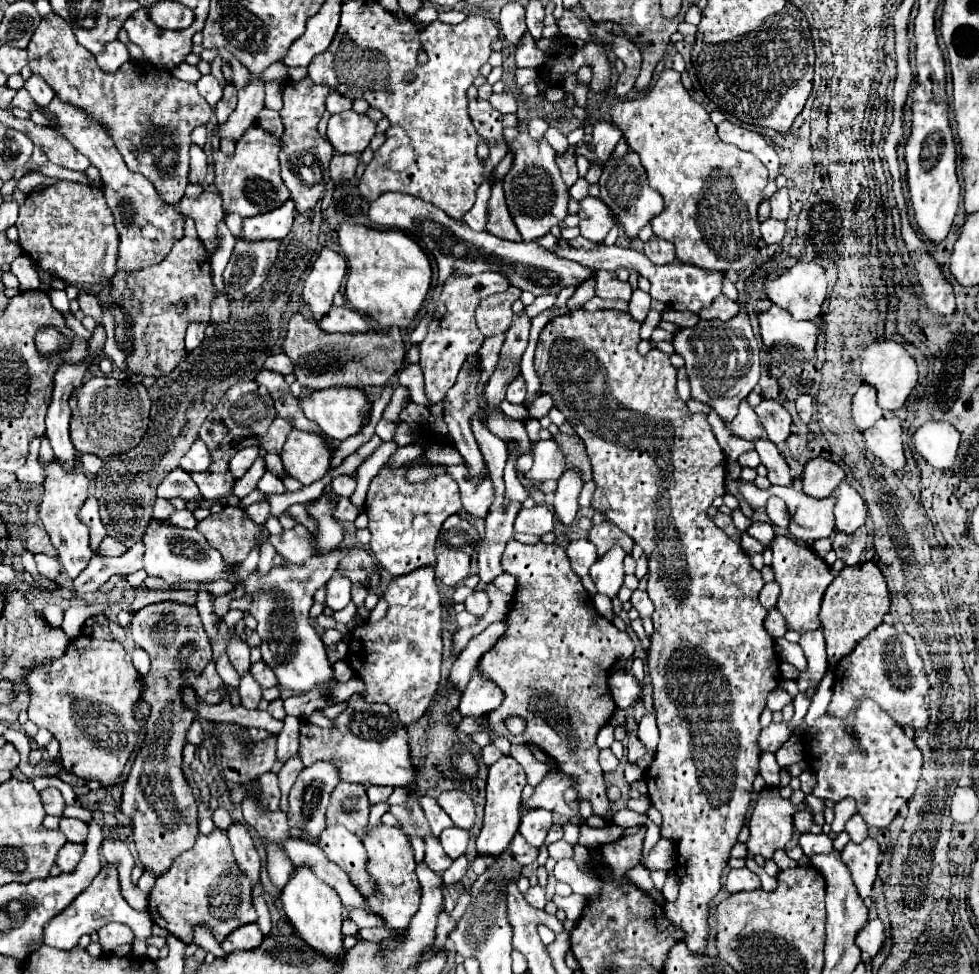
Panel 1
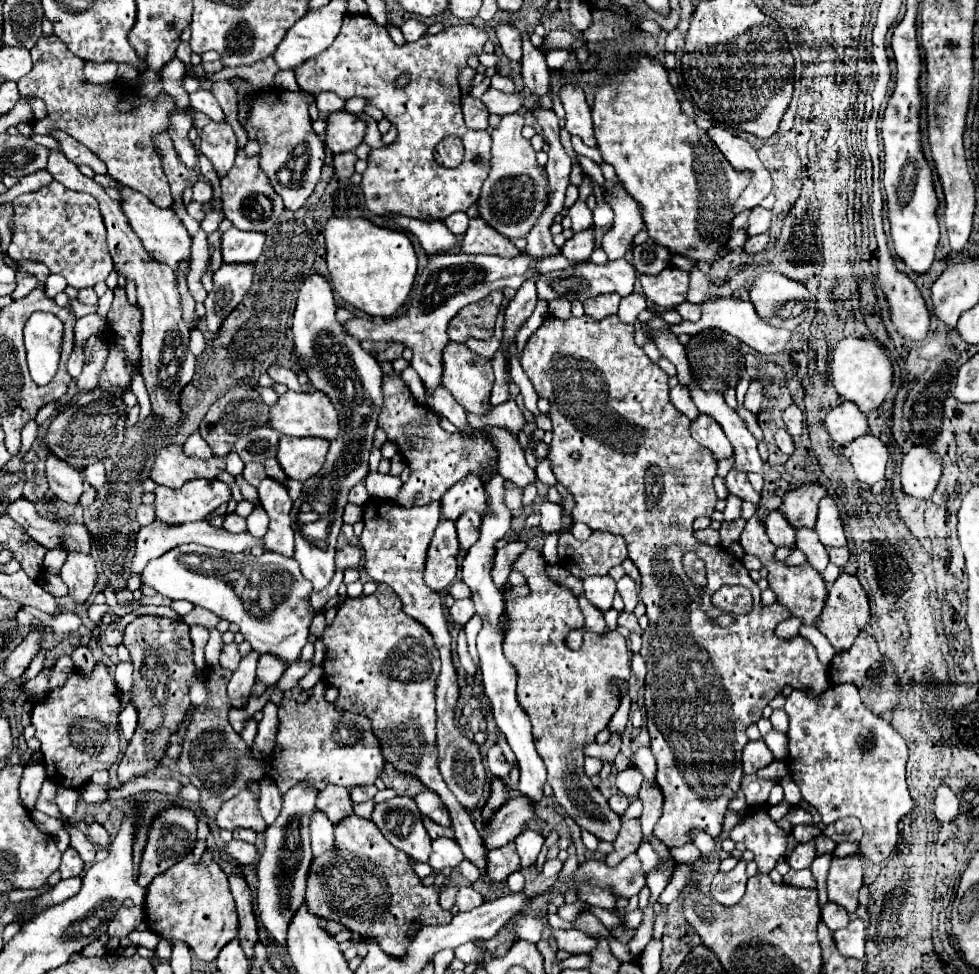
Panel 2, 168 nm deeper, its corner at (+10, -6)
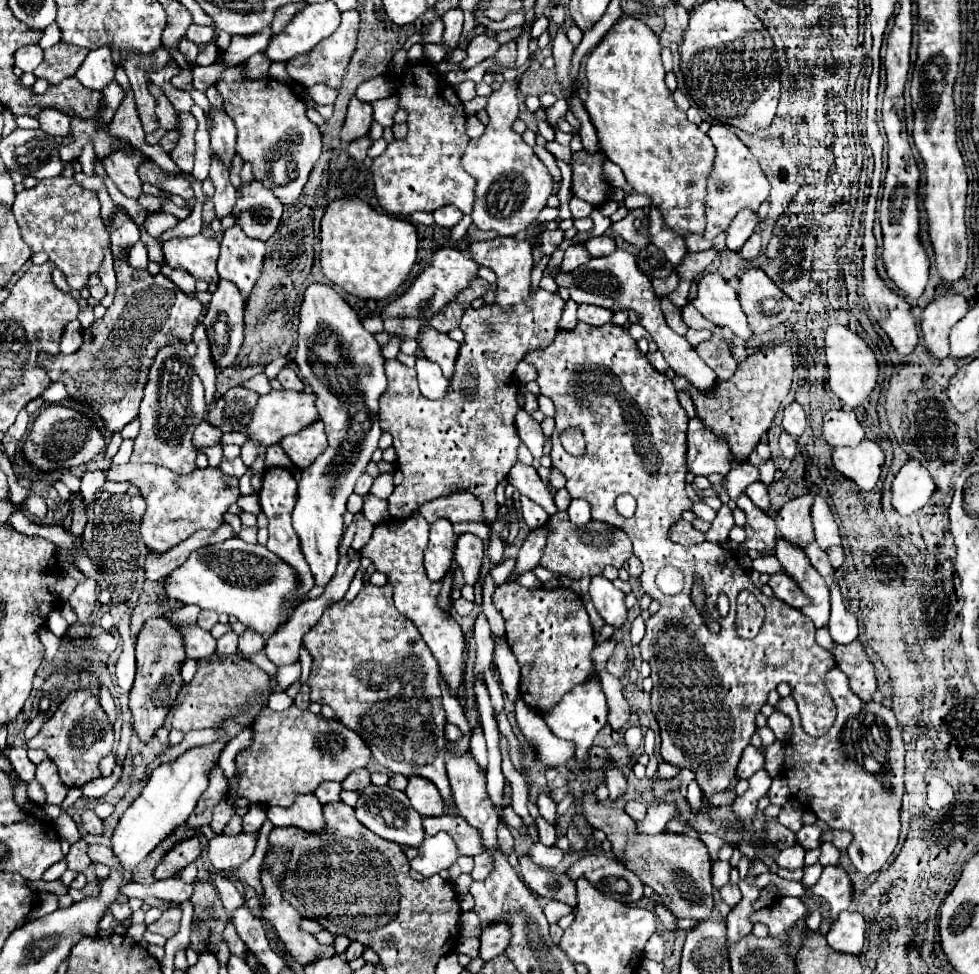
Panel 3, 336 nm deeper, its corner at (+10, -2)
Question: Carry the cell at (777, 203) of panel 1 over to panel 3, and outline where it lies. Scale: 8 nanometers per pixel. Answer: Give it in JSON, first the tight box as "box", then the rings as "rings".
{"box":[726,210,760,250],"rings":[[[740,210],[738,216],[732,220],[732,224],[728,226],[726,248],[730,248],[730,250],[740,250],[740,248],[744,246],[744,242],[752,236],[752,232],[756,230],[758,224],[760,224],[758,212]]]}

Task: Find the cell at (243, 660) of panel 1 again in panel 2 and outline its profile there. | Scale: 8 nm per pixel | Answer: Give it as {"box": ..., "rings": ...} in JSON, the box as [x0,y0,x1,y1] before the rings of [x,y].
{"box":[220,642,240,670],"rings":[[[232,642],[232,644],[226,644],[222,646],[222,654],[220,654],[220,666],[222,668],[230,668],[234,670],[238,664],[240,664],[240,652],[238,652],[238,646]]]}

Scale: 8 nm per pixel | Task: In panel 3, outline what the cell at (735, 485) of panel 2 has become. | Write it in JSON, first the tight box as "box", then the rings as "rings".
{"box":[746,482,768,510],"rings":[[[754,482],[746,488],[746,496],[762,510],[768,508],[768,492],[766,492],[766,486],[762,482]]]}

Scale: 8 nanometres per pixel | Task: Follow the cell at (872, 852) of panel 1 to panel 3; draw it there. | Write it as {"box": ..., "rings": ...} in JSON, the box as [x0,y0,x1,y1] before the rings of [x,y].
{"box":[810,864,852,934],"rings":[[[840,864],[824,866],[824,872],[822,872],[820,880],[810,890],[812,890],[812,894],[818,894],[820,898],[824,898],[830,904],[830,918],[822,920],[822,924],[818,928],[822,934],[826,934],[830,924],[838,918],[838,914],[848,910],[850,904],[852,904],[850,876]]]}

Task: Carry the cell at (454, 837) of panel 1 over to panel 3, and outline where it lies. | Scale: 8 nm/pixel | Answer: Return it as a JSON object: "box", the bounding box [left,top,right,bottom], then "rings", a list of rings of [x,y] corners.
{"box":[410,832,460,876],"rings":[[[438,832],[436,836],[424,838],[422,846],[418,848],[418,856],[410,862],[410,866],[422,876],[432,876],[448,870],[458,860],[458,856],[460,854],[454,840],[446,832]]]}

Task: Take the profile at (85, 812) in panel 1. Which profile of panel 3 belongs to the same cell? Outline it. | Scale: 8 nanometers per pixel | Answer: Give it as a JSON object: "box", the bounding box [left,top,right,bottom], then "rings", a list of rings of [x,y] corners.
{"box":[28,780,46,804],"rings":[[[32,780],[32,782],[28,784],[28,796],[30,796],[30,800],[34,800],[36,804],[44,804],[44,800],[46,800],[46,794],[44,794],[44,790],[40,788],[40,784],[38,784],[36,780]]]}

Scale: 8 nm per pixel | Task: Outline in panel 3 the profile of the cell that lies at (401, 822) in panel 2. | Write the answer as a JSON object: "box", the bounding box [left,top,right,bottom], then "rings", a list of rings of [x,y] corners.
{"box":[356,784,424,848],"rings":[[[370,784],[360,792],[360,800],[356,806],[356,818],[374,834],[378,834],[384,840],[396,842],[400,846],[414,846],[420,848],[424,840],[424,828],[422,828],[422,816],[408,804],[408,796],[400,790],[392,790],[388,786],[374,786]]]}

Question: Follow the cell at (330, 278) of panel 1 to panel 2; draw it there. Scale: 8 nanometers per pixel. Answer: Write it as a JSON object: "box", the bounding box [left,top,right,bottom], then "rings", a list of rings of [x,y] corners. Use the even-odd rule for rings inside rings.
{"box":[292,274,382,590],"rings":[[[314,274],[310,276],[300,292],[298,302],[294,310],[294,346],[296,354],[300,356],[300,364],[304,372],[308,374],[314,390],[324,392],[330,402],[334,404],[338,418],[340,418],[340,432],[334,440],[330,440],[330,450],[326,456],[324,466],[318,474],[308,478],[302,484],[302,494],[294,502],[292,508],[292,528],[296,534],[296,552],[294,558],[300,564],[304,578],[308,578],[314,586],[314,590],[324,590],[332,576],[334,576],[334,554],[336,554],[336,538],[340,534],[342,526],[342,514],[344,506],[348,504],[348,492],[364,482],[368,476],[368,456],[374,442],[374,430],[378,428],[378,412],[382,408],[382,368],[380,362],[370,356],[356,338],[352,338],[344,326],[336,320],[338,304],[334,300],[332,288],[326,278]],[[334,376],[340,376],[342,386],[334,382]],[[326,520],[328,522],[328,538],[326,548],[318,548],[308,542],[308,538],[302,534],[302,526]]]}

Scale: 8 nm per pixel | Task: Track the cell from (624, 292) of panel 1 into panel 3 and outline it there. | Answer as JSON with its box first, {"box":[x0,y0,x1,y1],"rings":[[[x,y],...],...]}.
{"box":[578,304,614,326],"rings":[[[580,304],[578,306],[578,320],[592,324],[592,326],[602,326],[606,322],[610,322],[614,316],[614,312],[610,308],[596,308],[592,304]]]}

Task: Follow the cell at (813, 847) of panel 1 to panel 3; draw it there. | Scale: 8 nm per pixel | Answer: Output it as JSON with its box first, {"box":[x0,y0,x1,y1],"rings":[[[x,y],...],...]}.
{"box":[776,844,804,870],"rings":[[[796,844],[796,846],[792,846],[792,848],[782,850],[782,852],[776,856],[776,864],[782,866],[782,868],[790,868],[790,870],[804,868],[804,848],[800,848],[800,846]]]}

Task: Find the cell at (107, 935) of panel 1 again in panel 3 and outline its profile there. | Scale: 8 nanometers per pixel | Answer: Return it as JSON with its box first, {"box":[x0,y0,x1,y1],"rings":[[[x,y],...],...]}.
{"box":[110,896,132,922],"rings":[[[118,896],[118,900],[110,906],[110,912],[112,912],[112,916],[114,916],[118,922],[128,920],[128,918],[132,916],[132,910],[130,910],[130,906],[128,906],[128,898],[126,898],[126,896]]]}

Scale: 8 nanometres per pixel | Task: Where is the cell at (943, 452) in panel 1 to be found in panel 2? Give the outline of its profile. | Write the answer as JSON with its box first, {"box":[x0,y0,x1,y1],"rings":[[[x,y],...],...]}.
{"box":[900,446,942,500],"rings":[[[914,446],[902,460],[900,478],[904,494],[928,500],[942,476],[942,458],[926,446]]]}

